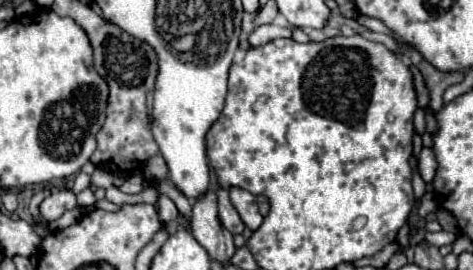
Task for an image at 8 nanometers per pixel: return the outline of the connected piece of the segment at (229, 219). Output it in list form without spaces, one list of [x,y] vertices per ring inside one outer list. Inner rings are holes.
[[[217,187],[217,189],[215,189],[215,193],[217,193],[219,219],[221,219],[223,227],[225,227],[225,229],[229,229],[233,235],[237,235],[237,233],[243,233],[243,229],[245,229],[245,223],[241,221],[239,213],[237,213],[237,211],[235,211],[235,207],[231,205],[231,199],[229,199],[229,193],[227,193],[227,189],[223,189],[223,187]]]

